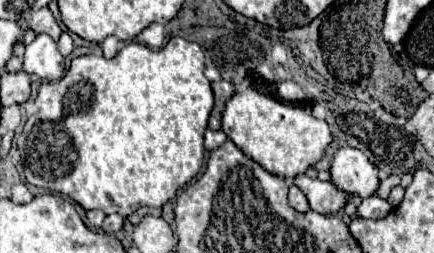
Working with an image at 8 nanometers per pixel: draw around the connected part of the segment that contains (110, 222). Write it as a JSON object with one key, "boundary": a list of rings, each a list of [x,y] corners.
{"boundary":[[[109,214],[107,218],[105,218],[105,222],[103,222],[103,230],[105,232],[109,232],[109,234],[115,234],[115,232],[119,232],[121,230],[121,226],[123,226],[123,218],[119,216],[119,214]]]}

